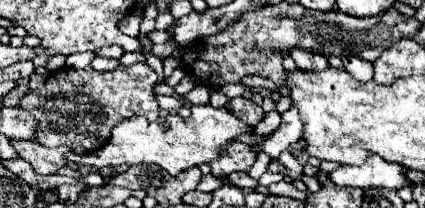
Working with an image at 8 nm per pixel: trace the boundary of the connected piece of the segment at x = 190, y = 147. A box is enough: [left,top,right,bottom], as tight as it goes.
[68,106,252,176]

